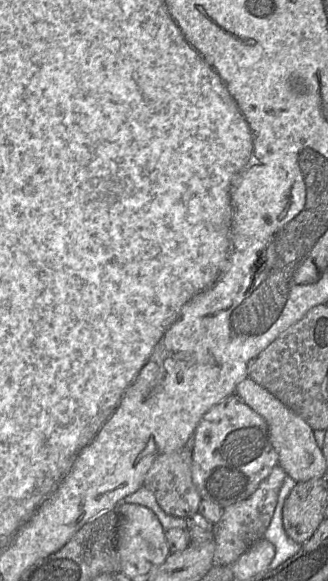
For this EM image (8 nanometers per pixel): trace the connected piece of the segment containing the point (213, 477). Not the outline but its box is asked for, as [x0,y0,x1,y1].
[191,394,278,508]

